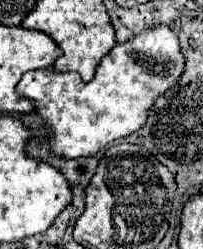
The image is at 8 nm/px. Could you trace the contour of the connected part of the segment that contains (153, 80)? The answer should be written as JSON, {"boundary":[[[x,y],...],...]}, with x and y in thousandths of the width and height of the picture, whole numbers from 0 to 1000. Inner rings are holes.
{"boundary":[[[783,100],[665,141],[645,165],[567,181],[498,245],[468,309],[419,333],[389,293],[281,293],[261,277],[143,285],[84,341],[84,373],[172,414],[172,446],[261,518],[251,598],[330,639],[468,622],[567,558],[685,526],[764,398],[842,357],[911,285],[882,149],[833,108]]]}

